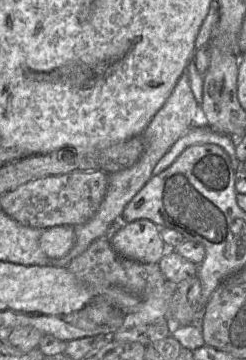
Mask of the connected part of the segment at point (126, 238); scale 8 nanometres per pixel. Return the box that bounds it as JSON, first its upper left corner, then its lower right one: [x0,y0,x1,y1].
[111,219,167,264]

